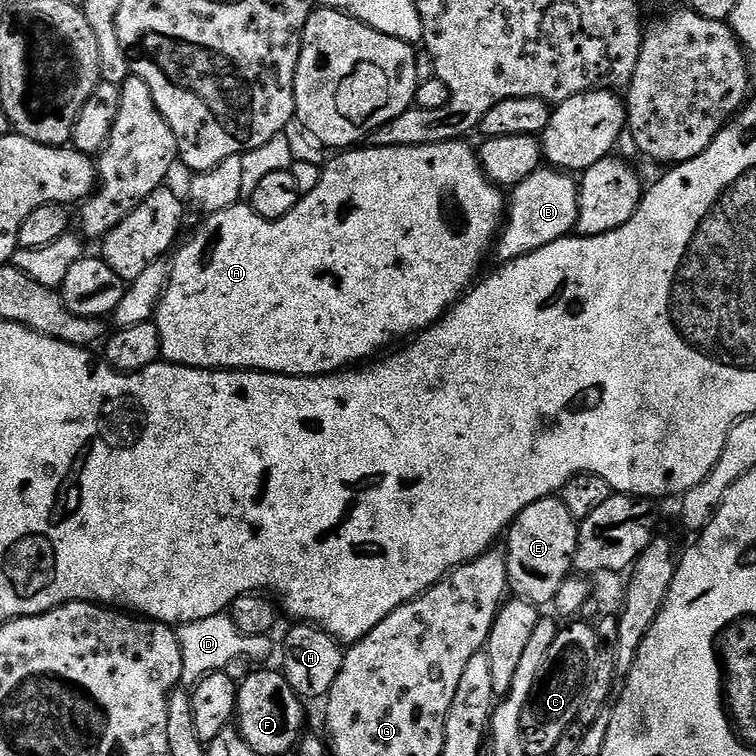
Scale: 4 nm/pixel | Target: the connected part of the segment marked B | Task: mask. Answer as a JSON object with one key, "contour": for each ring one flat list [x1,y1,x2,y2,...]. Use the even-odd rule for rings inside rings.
{"contour":[[541,166,534,174,530,174,522,182,518,182,507,197,506,219,494,240,494,256,496,252,497,261,517,260,542,246,550,246,555,240,561,240,562,237,569,235,576,226,579,193,577,181,569,173,551,166]]}

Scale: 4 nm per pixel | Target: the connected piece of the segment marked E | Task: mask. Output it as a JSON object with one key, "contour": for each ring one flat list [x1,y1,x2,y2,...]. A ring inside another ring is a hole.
{"contour":[[547,496,530,506,526,506,526,510,522,510,522,514,518,514,518,518,506,533,506,541,508,540,508,548,506,547,508,583,511,591,519,599,529,600,531,604,537,606,551,605,558,586,562,586,566,577,573,575,572,563,574,562,574,554,578,550,579,533,578,521,572,517,570,510,566,510,564,503,556,496]]}

